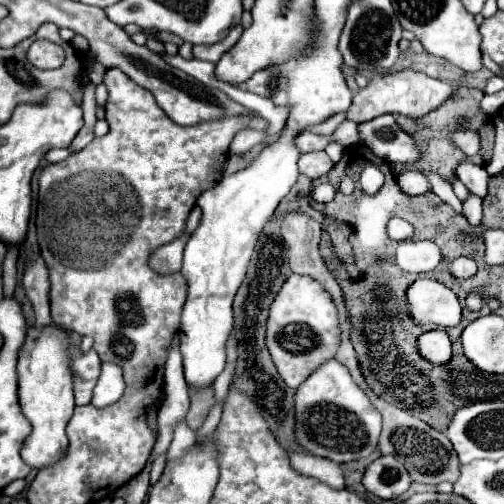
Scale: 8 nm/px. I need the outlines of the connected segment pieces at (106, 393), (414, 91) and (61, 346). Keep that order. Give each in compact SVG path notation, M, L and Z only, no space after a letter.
M116 364L104 366L102 374L98 378L98 386L92 398L92 404L96 408L106 408L118 402L124 394L124 378L122 378L122 368Z
M400 70L400 72L392 72L384 76L378 74L368 82L366 88L354 94L354 100L350 108L346 110L346 120L360 124L382 114L402 114L408 118L420 118L432 112L434 108L438 108L440 104L444 104L444 100L448 100L452 94L454 94L454 88L450 84L414 70Z
M56 326L28 328L26 342L22 344L18 356L18 396L22 412L32 424L32 434L26 438L22 446L22 458L34 470L54 464L66 456L66 426L74 412L74 380L70 372L70 360L70 338L64 330Z

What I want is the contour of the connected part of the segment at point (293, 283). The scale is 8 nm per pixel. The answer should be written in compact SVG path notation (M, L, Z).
M292 274L270 306L266 344L280 376L290 388L298 388L324 360L332 360L340 346L340 320L326 288L310 276Z

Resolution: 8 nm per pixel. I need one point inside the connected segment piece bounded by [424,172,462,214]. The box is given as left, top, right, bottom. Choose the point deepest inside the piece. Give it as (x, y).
(445, 192)

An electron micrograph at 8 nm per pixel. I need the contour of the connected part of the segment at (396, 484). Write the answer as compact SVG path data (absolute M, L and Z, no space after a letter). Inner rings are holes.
M380 456L366 468L362 484L374 496L382 500L394 500L410 488L412 480L404 464L400 464L394 456Z

